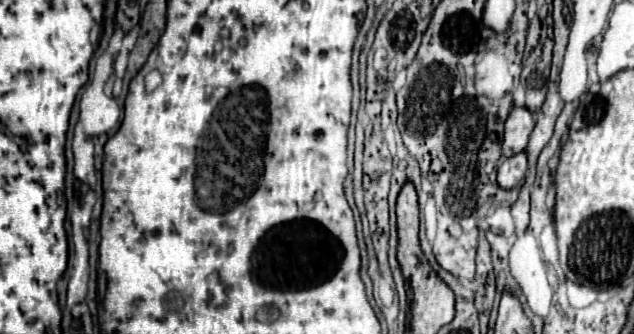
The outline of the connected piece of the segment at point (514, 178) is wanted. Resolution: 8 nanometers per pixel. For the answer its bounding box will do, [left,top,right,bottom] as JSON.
[498,150,526,188]

